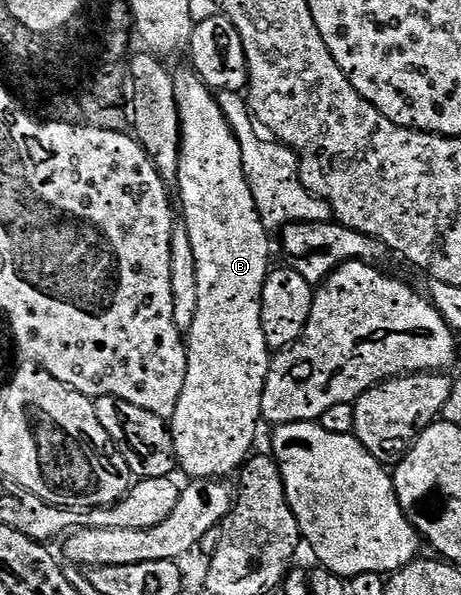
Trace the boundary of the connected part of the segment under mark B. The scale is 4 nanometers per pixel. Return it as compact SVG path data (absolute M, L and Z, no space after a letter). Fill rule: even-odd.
M193 70L177 72L173 82L175 98L180 104L181 123L180 160L175 184L181 187L179 208L185 211L183 225L189 231L191 249L194 250L198 306L194 324L187 333L189 357L183 394L179 394L179 406L175 406L175 414L168 425L180 471L185 471L186 477L195 480L229 478L249 459L257 440L257 427L263 424L261 407L265 380L269 377L271 349L264 334L261 299L271 271L271 232L261 221L252 188L245 176L243 147L237 141L224 110L213 101L214 93Z

